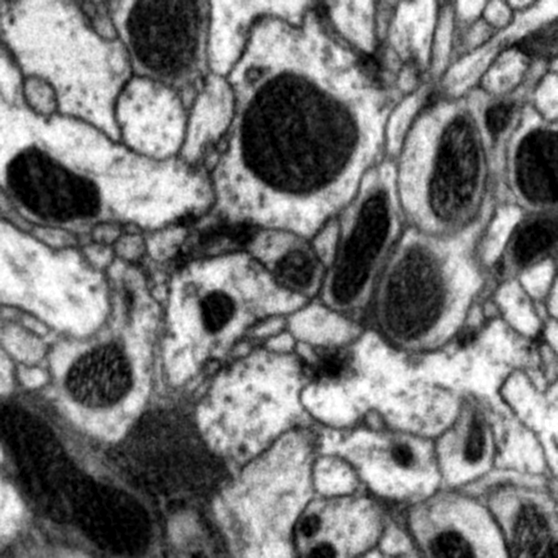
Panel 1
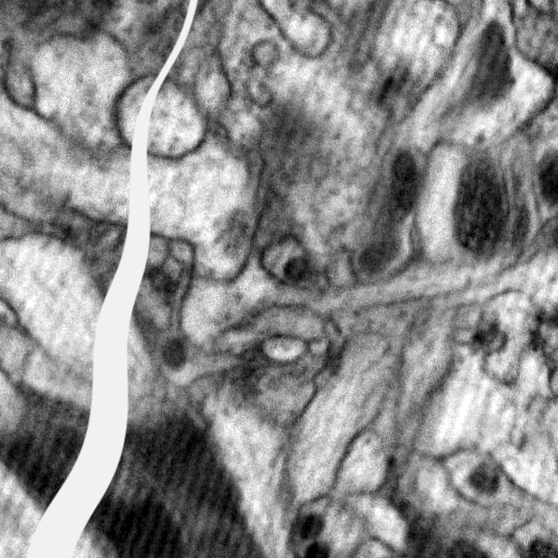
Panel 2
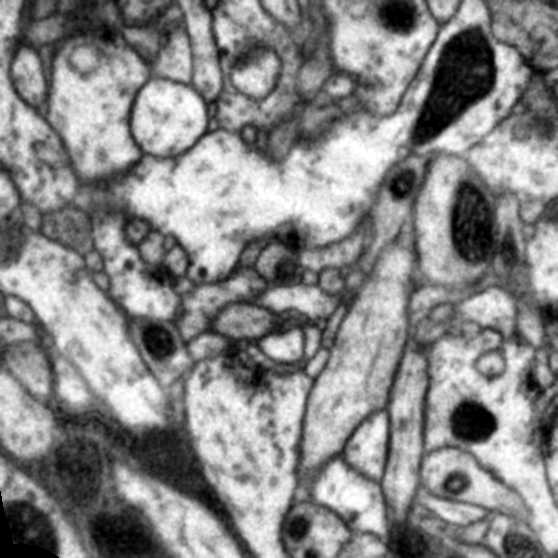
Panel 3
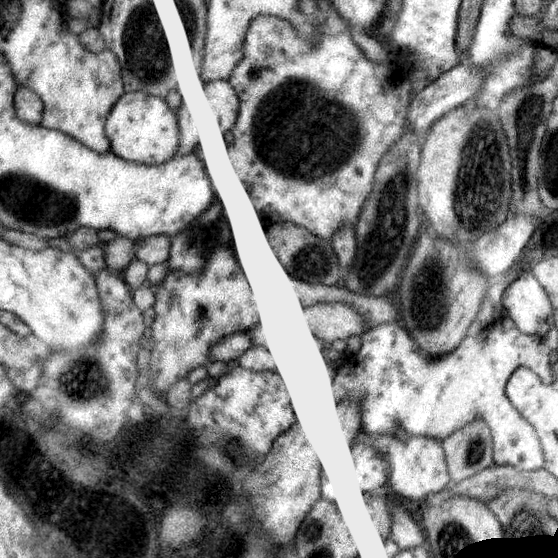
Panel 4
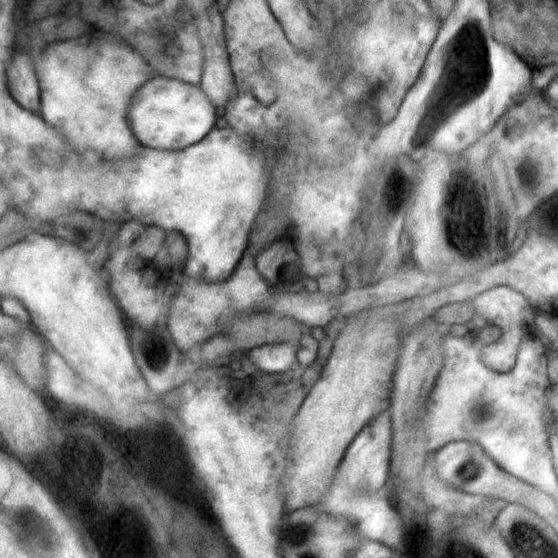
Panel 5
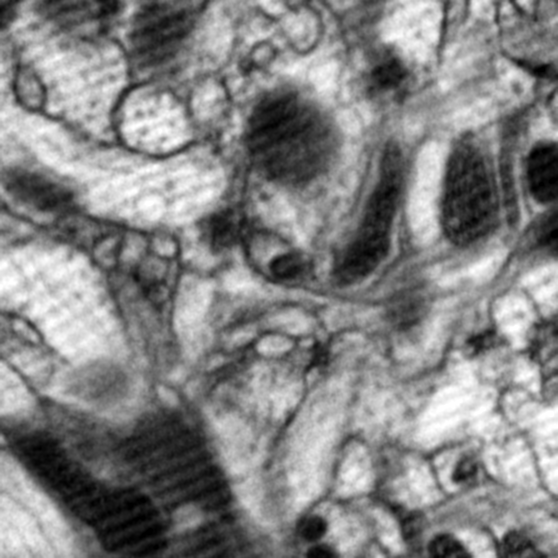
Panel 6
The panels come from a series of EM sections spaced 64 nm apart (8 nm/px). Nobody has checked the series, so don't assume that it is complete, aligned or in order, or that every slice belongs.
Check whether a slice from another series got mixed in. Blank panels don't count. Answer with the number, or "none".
none

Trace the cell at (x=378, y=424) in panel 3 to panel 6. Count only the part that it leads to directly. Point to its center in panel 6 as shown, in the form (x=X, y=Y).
(x=358, y=475)

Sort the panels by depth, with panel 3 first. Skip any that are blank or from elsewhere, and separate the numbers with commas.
3, 5, 2, 6, 4, 1

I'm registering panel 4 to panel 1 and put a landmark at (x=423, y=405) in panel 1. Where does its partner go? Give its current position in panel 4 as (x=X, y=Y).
(x=437, y=401)

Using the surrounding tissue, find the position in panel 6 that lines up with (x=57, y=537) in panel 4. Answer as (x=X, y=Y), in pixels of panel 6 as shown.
(x=86, y=531)

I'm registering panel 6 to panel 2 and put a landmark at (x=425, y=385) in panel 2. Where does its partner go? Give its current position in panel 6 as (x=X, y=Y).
(x=415, y=386)

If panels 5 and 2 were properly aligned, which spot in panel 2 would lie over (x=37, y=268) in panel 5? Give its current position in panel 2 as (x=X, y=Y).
(x=24, y=265)

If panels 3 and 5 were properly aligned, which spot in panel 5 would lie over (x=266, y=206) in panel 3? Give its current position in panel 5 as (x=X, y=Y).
(x=273, y=206)

